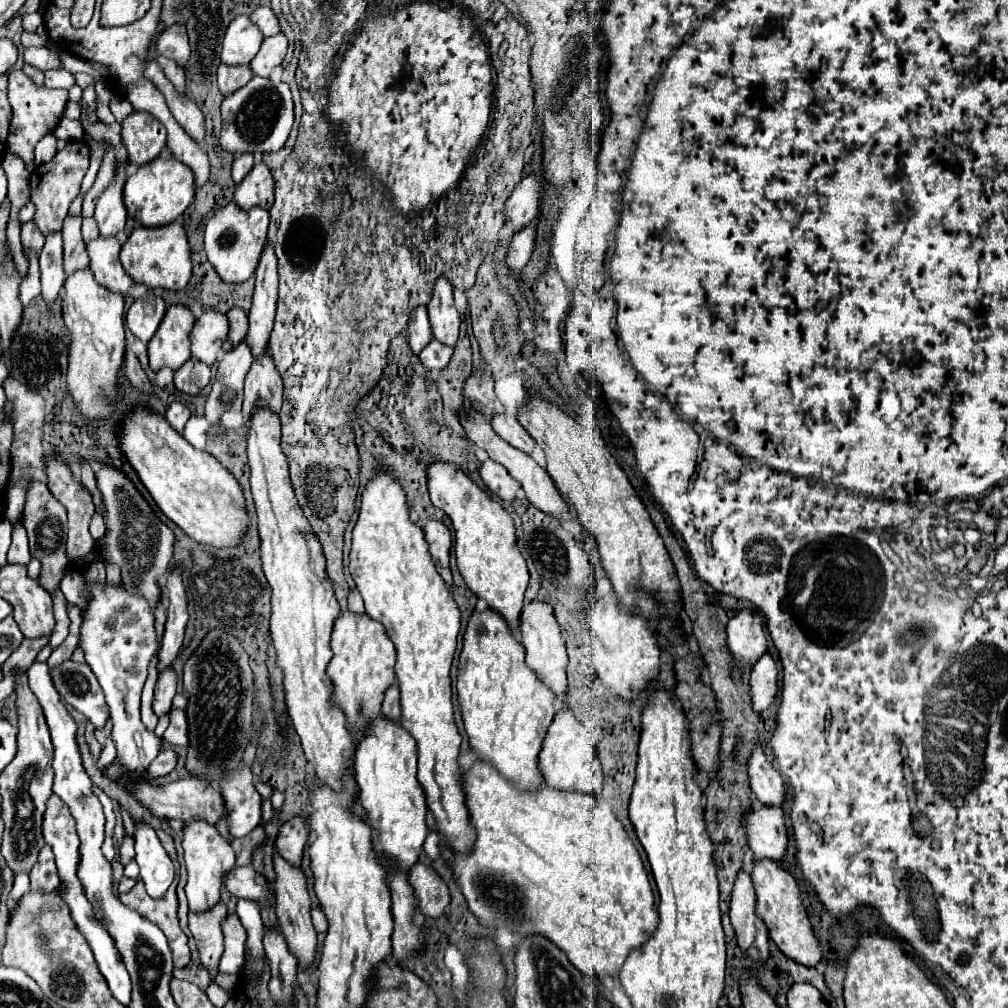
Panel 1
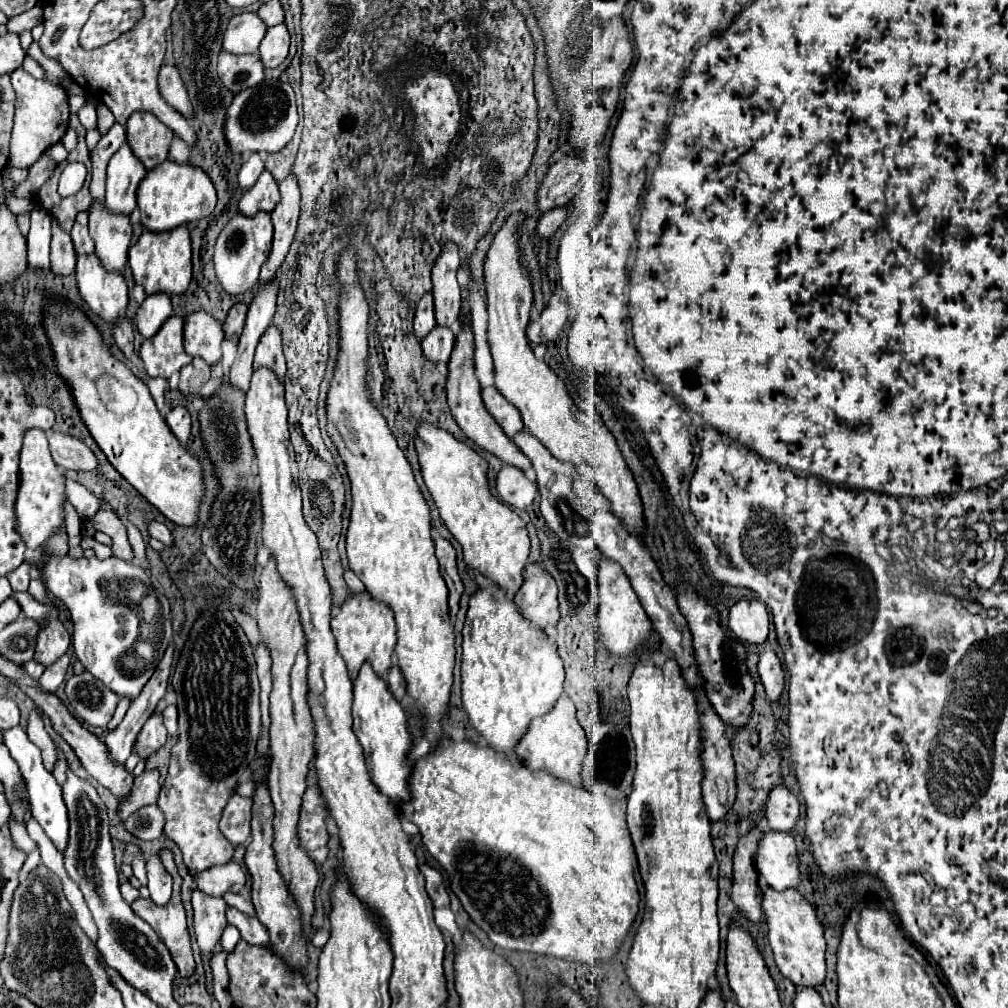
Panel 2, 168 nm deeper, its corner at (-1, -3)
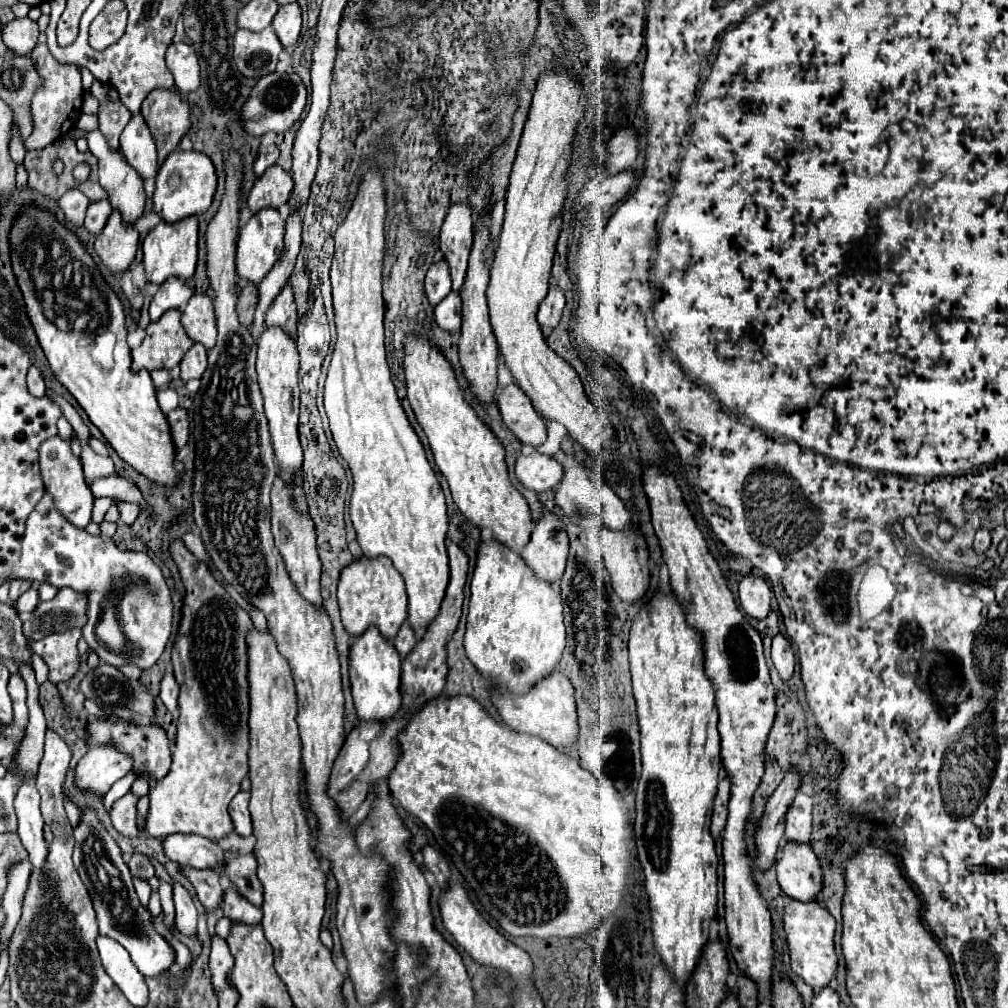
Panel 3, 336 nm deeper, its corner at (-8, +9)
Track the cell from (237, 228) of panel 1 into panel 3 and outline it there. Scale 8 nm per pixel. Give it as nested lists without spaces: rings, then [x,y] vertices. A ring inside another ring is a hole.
[[[262,209],[250,217],[246,225],[240,227],[238,231],[238,241],[236,241],[236,275],[250,281],[250,283],[260,283],[266,273],[274,267],[282,253],[282,239],[284,239],[284,227],[286,221],[278,213],[278,209]]]

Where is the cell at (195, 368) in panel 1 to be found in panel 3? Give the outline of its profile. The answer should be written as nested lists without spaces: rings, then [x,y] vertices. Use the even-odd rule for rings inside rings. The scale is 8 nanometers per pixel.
[[[196,343],[196,345],[184,355],[184,359],[182,359],[182,363],[180,363],[180,369],[182,369],[180,377],[182,377],[182,381],[200,379],[200,377],[204,375],[206,367],[208,367],[208,363],[206,363],[206,349],[204,349],[200,343]]]

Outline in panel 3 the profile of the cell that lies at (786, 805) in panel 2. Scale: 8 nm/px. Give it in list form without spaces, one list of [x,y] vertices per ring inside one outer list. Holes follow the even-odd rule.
[[[798,791],[786,813],[784,839],[808,843],[810,831],[812,831],[812,797],[806,795],[804,791]]]

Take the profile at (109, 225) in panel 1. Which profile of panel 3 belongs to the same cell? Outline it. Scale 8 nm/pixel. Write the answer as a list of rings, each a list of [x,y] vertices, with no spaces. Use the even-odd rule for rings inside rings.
[[[140,113],[132,115],[130,123],[120,135],[120,153],[124,155],[126,163],[138,171],[142,179],[150,179],[158,171],[156,161],[156,145],[154,139],[144,123],[144,117]]]

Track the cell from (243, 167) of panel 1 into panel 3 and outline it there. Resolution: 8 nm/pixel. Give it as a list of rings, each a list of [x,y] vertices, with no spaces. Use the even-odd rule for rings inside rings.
[[[260,145],[260,149],[258,149],[258,155],[256,155],[256,159],[254,159],[254,175],[256,177],[260,177],[270,165],[274,165],[276,163],[276,159],[278,159],[278,149],[276,149],[276,145]]]

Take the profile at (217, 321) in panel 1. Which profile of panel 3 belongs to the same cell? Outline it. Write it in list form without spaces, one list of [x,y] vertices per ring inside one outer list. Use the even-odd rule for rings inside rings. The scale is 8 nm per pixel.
[[[194,295],[182,313],[182,325],[192,341],[212,349],[216,343],[216,315],[212,299],[206,295]]]

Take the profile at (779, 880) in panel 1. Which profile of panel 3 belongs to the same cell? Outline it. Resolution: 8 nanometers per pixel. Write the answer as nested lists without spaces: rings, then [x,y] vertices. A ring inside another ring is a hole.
[[[786,897],[784,933],[786,933],[786,943],[790,949],[790,967],[814,991],[826,987],[838,967],[838,957],[834,951],[834,929],[836,929],[836,921],[830,915],[830,911],[822,907],[820,901],[798,903],[798,899]]]

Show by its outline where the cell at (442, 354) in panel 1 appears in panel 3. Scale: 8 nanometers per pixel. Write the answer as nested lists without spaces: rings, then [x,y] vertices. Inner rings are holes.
[[[450,293],[444,301],[440,301],[434,309],[434,321],[442,331],[448,333],[458,333],[460,331],[460,311],[462,311],[462,301],[458,293]]]

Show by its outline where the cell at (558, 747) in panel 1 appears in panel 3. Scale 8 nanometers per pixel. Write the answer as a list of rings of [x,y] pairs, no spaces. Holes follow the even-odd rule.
[[[554,671],[550,677],[542,679],[528,695],[524,697],[512,697],[512,695],[498,695],[492,693],[494,705],[498,707],[504,723],[518,731],[518,733],[530,733],[542,737],[546,743],[550,743],[556,749],[568,749],[578,741],[580,727],[578,727],[578,709],[576,709],[576,697],[574,697],[574,685],[568,681],[568,677],[560,671]]]

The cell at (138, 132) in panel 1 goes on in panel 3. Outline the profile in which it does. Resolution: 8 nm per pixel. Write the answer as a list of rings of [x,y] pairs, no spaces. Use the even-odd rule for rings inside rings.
[[[154,89],[144,99],[140,113],[146,119],[146,125],[156,141],[158,163],[162,163],[190,129],[188,105],[180,99],[178,91]]]

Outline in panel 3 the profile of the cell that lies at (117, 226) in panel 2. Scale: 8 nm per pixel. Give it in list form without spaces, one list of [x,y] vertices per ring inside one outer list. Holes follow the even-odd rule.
[[[90,131],[88,133],[88,147],[90,151],[98,157],[98,165],[100,165],[100,185],[102,189],[108,193],[108,201],[112,205],[112,209],[120,211],[122,215],[122,221],[126,225],[134,225],[136,219],[142,215],[144,211],[144,201],[146,201],[146,193],[144,193],[144,187],[142,187],[142,179],[138,177],[138,173],[124,161],[124,157],[118,153],[118,151],[112,151],[108,145],[106,145],[106,139],[100,131]]]

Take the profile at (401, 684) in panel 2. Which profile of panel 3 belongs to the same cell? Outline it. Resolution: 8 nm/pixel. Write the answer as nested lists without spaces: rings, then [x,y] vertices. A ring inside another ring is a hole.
[[[404,621],[400,633],[396,635],[396,639],[394,639],[394,647],[396,647],[396,651],[400,653],[402,659],[404,659],[406,655],[410,655],[410,651],[416,647],[416,635],[414,635],[414,631],[410,629],[408,621]]]

